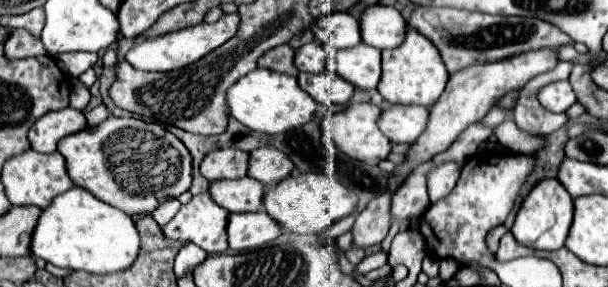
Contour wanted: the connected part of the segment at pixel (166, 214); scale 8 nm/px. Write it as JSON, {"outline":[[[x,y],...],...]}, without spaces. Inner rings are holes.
{"outline":[[[171,199],[169,203],[163,203],[161,207],[157,207],[151,217],[163,227],[165,223],[169,223],[169,221],[175,217],[175,213],[179,211],[179,207],[181,207],[181,203],[179,203],[177,199]]]}

